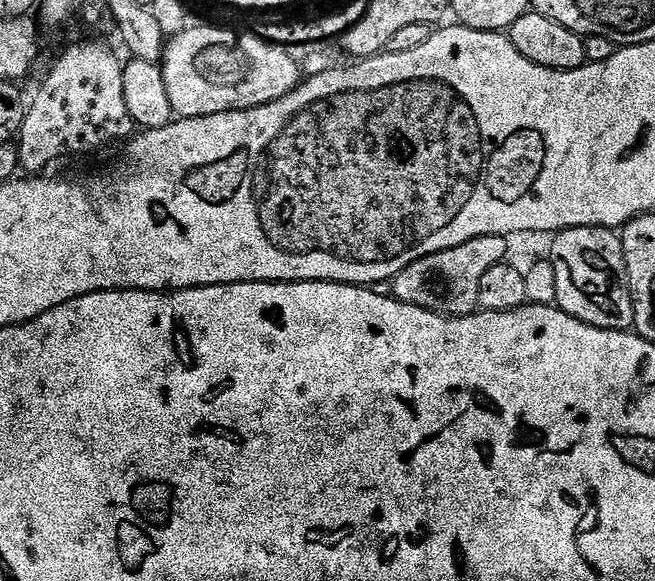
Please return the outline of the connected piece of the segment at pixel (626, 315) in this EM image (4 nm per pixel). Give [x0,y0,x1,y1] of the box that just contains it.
[550,228,636,331]

